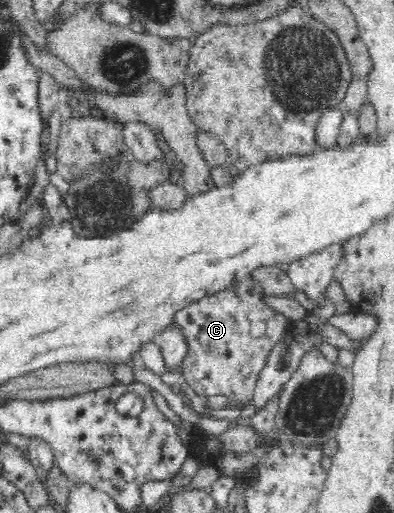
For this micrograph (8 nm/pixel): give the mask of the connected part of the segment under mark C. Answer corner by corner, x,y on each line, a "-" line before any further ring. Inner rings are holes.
248,275
221,292
180,308
174,315
173,324
180,328
187,345
180,365
188,387
196,395
228,397
228,408
238,411
253,399
257,379
272,349
296,335
293,332
296,324
266,305
264,297
264,287

